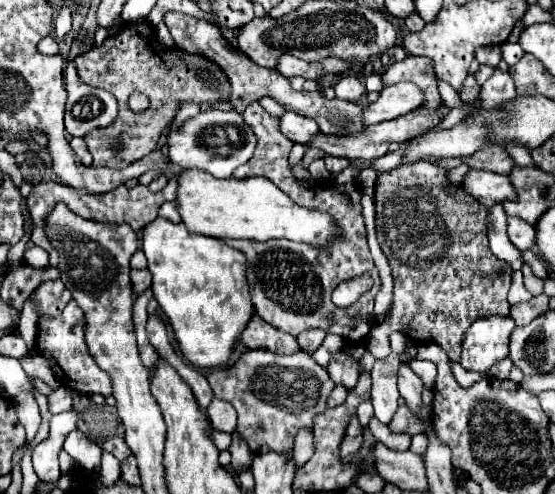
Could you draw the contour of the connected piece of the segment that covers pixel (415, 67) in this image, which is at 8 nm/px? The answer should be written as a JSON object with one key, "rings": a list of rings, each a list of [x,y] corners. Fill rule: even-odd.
{"rings":[[[408,55],[404,61],[392,63],[386,69],[386,73],[382,75],[382,81],[384,81],[384,85],[394,85],[400,81],[416,83],[418,87],[422,87],[422,91],[426,91],[424,107],[434,107],[434,103],[438,103],[438,99],[440,99],[440,93],[436,89],[434,67],[432,67],[430,59]]]}

